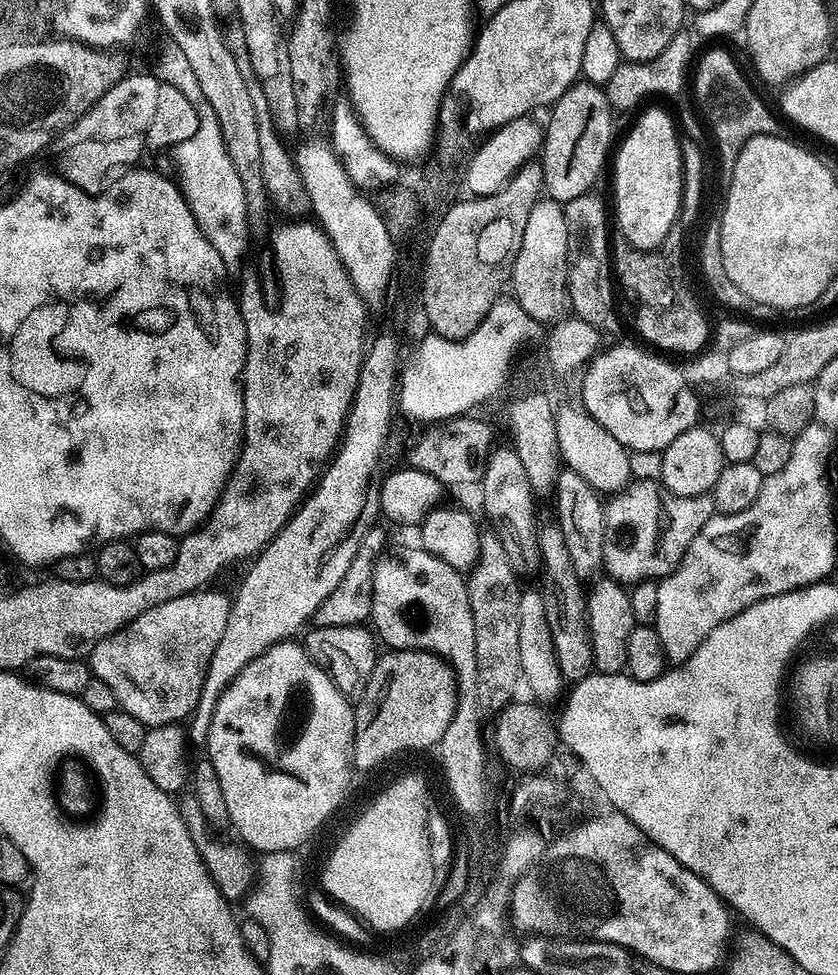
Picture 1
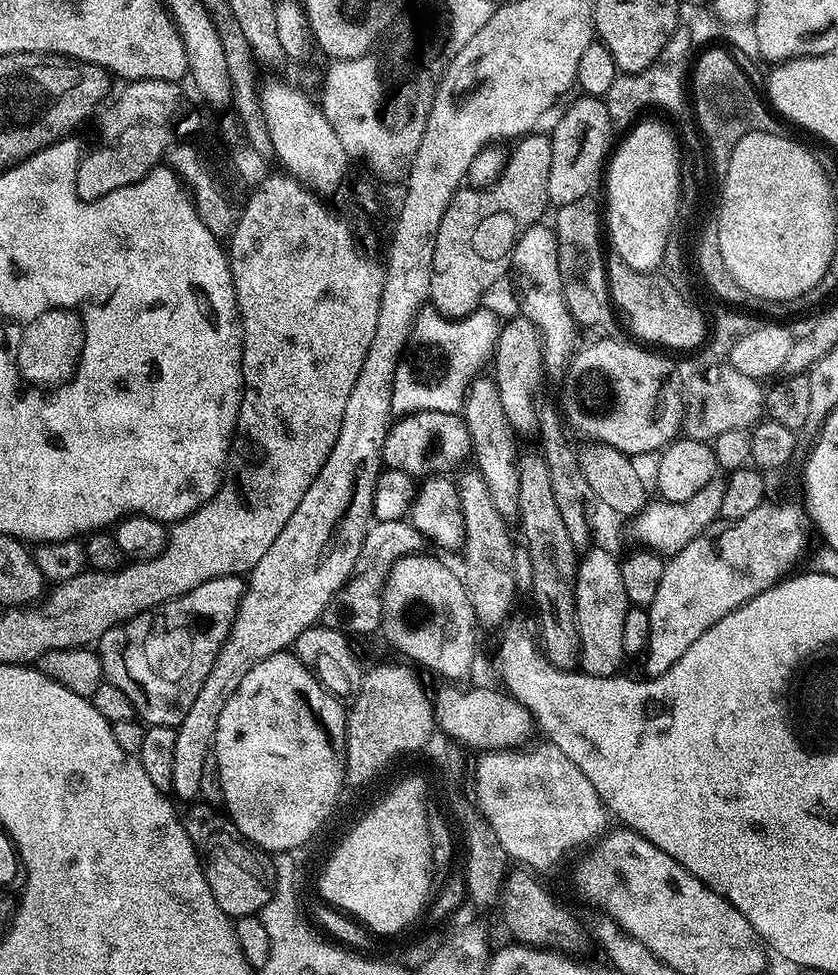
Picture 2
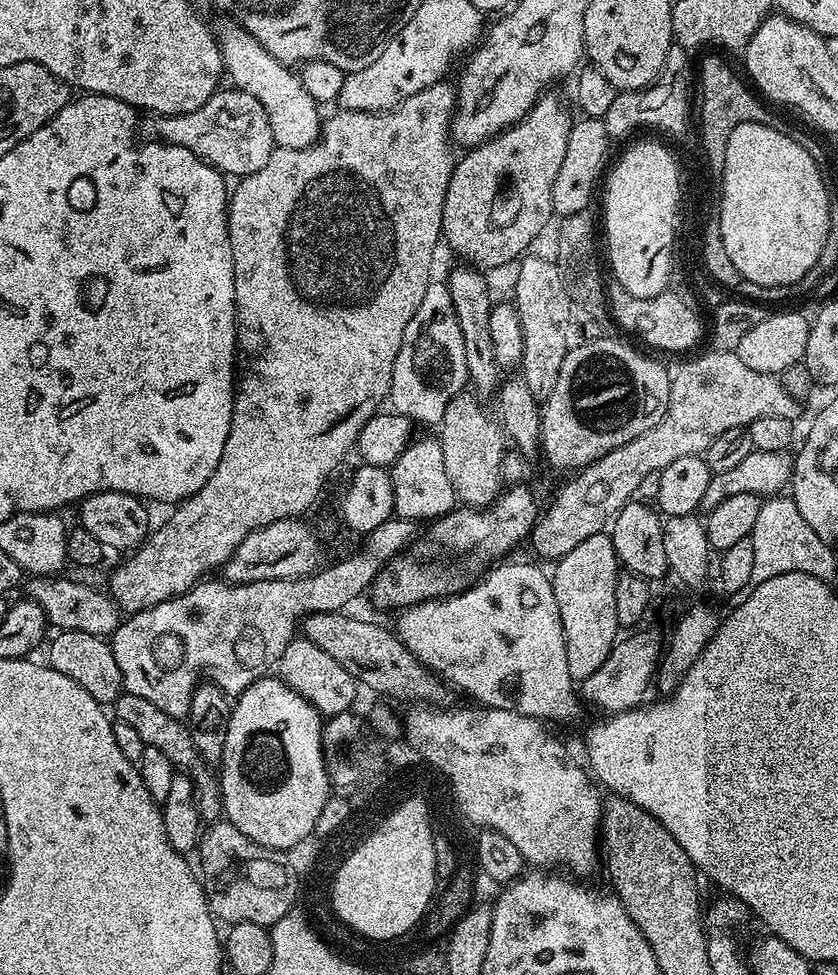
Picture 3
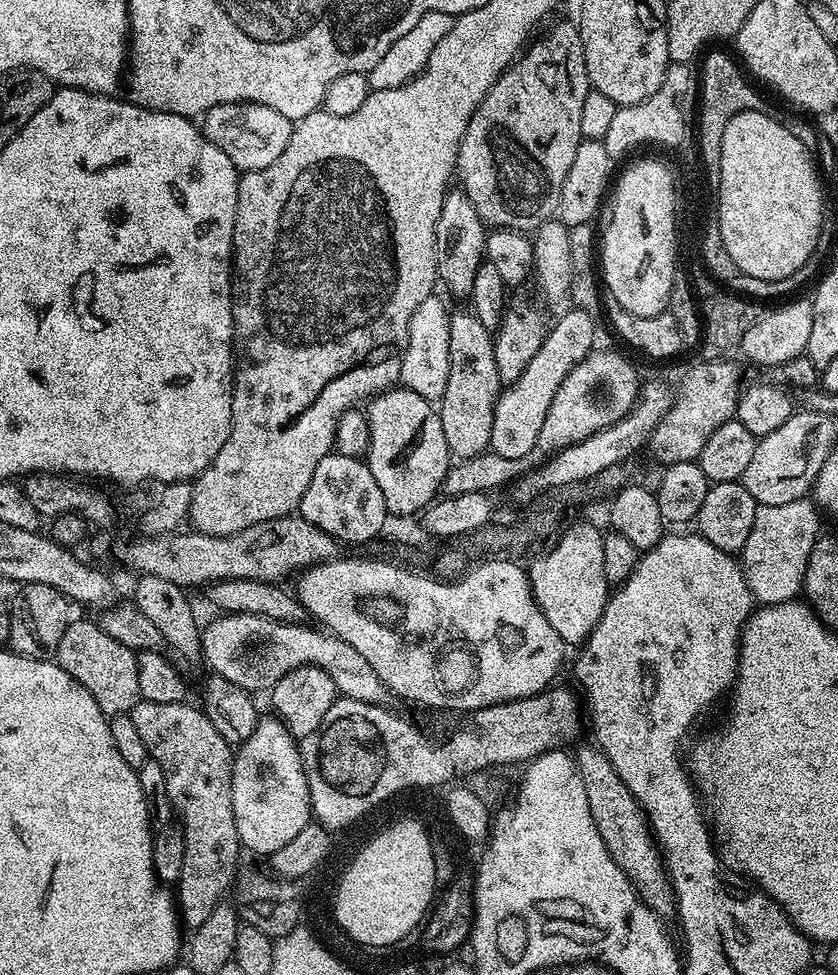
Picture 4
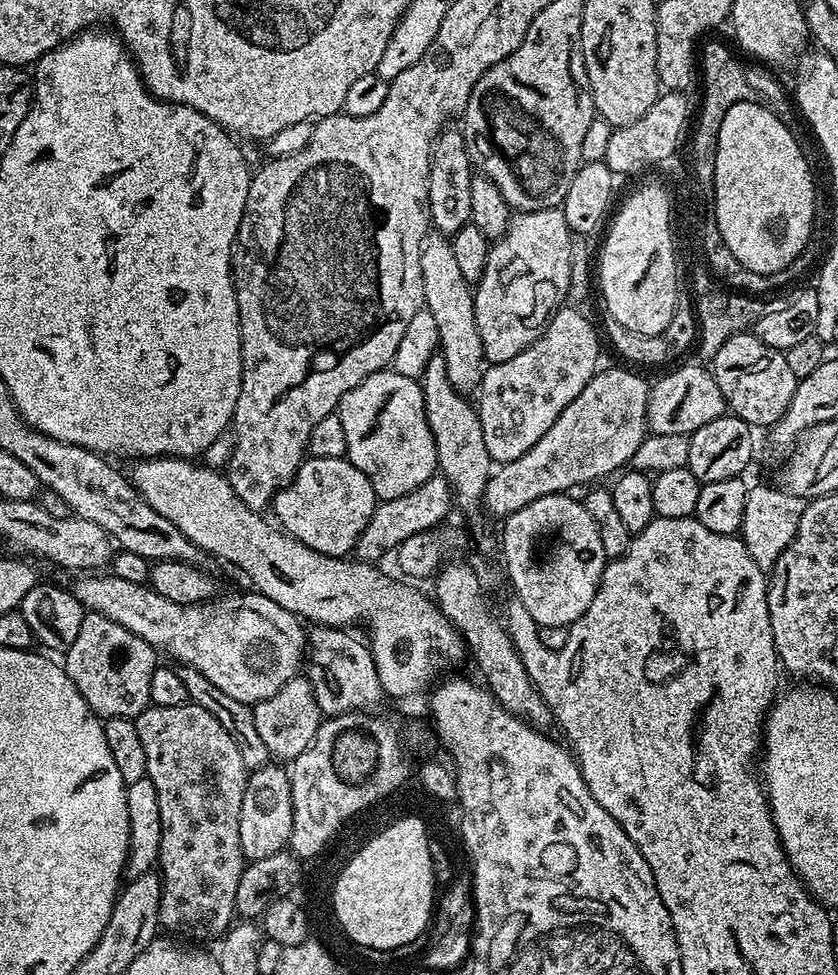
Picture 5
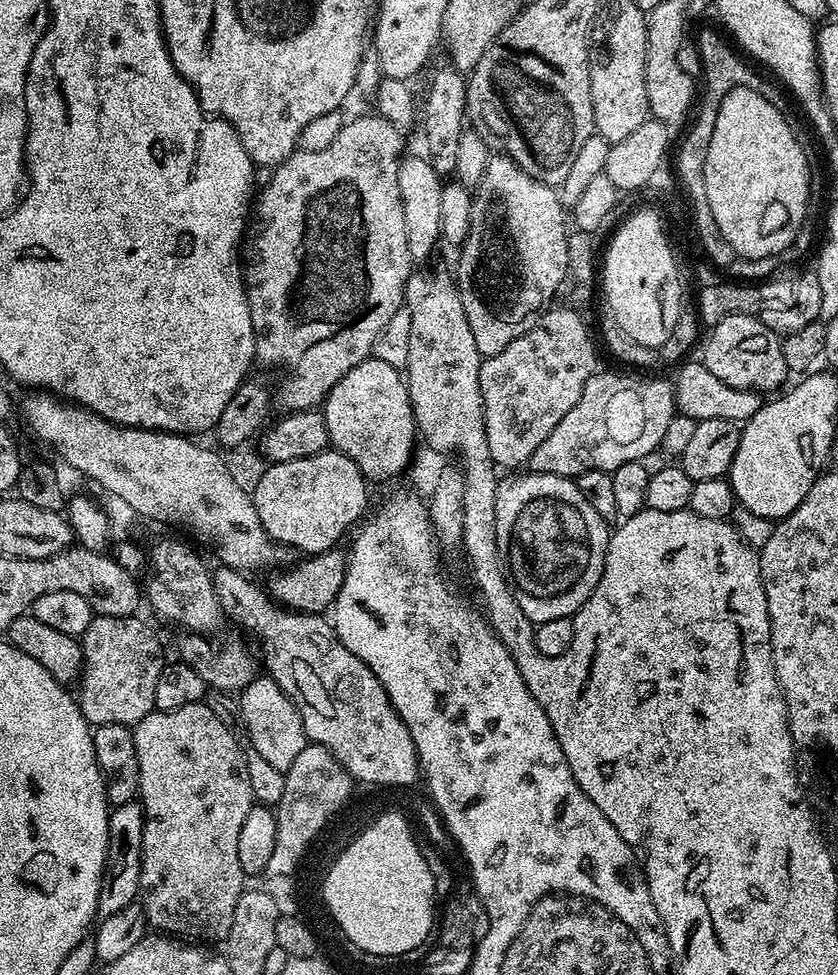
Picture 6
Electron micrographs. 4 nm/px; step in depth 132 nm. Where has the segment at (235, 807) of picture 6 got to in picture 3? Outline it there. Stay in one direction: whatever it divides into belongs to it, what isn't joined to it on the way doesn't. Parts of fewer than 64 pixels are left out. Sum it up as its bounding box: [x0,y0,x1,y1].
[114,692,224,822]

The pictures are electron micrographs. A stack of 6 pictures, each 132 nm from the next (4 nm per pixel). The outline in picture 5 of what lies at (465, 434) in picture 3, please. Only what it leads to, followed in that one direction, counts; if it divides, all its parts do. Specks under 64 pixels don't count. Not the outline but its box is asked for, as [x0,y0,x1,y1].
[420,230,486,394]

